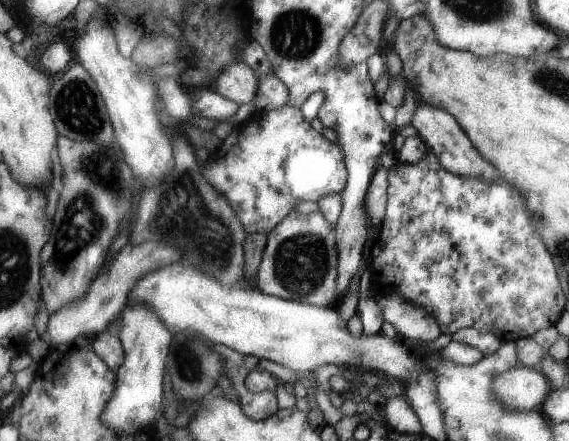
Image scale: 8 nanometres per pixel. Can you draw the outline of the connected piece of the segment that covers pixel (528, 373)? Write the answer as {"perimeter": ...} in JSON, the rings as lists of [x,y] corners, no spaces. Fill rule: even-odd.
{"perimeter":[[[521,364],[494,378],[494,393],[505,406],[533,410],[543,404],[551,391],[546,375],[539,368]]]}

